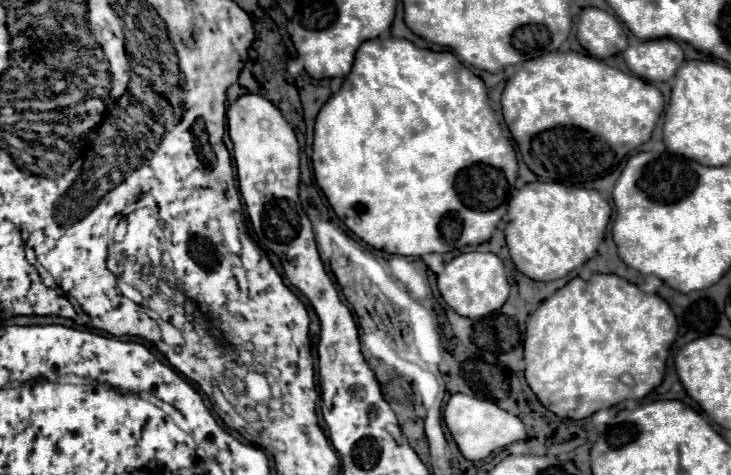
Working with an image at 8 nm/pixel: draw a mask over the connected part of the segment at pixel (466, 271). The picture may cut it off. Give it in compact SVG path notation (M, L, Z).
M468 252L468 254L460 254L458 258L446 264L444 272L438 276L438 290L446 300L446 304L454 308L460 316L482 318L502 308L502 304L508 300L510 284L506 280L504 264L496 254Z

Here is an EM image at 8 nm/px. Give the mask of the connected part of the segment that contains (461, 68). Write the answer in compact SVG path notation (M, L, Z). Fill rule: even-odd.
M374 38L366 40L358 52L352 66L352 72L346 76L342 88L330 96L330 100L320 108L316 116L316 132L314 132L314 144L312 144L312 166L316 182L320 184L322 192L326 194L330 206L334 208L336 216L350 228L358 238L362 238L366 244L390 252L390 254L402 254L402 256L422 256L428 252L446 254L452 250L458 250L462 246L478 246L486 240L490 240L494 228L502 220L502 216L508 212L508 202L514 192L514 182L518 176L518 160L514 146L510 140L502 134L500 122L494 116L494 110L488 104L488 90L482 78L478 78L474 72L470 72L450 50L436 52L428 48L418 48L410 40L404 38Z

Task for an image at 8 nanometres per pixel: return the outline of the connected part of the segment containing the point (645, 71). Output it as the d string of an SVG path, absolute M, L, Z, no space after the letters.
M660 38L628 46L622 52L622 58L636 76L648 82L666 82L684 62L684 52L672 38Z

